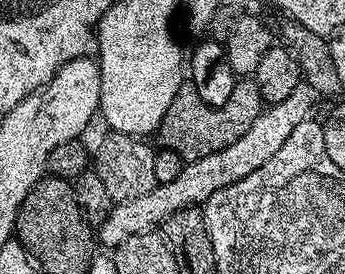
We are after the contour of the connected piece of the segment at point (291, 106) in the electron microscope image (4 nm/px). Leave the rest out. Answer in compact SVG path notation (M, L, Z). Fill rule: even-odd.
M300 81L297 89L293 89L293 93L285 97L285 101L264 106L257 121L253 121L253 125L249 125L249 130L242 137L237 137L233 145L228 145L226 149L220 149L217 153L209 153L209 157L184 163L181 174L174 181L156 183L153 189L149 189L149 193L141 193L141 197L115 203L112 211L104 217L103 224L100 227L98 224L98 242L102 246L104 243L107 249L117 248L121 241L129 237L156 230L166 219L173 217L173 213L206 203L209 197L213 197L213 193L217 193L217 189L225 189L241 181L241 177L249 177L253 169L261 169L261 165L265 165L265 161L269 161L269 157L273 157L273 153L277 153L277 149L281 149L281 145L289 141L289 136L293 134L293 129L297 129L297 125L312 118L311 106L315 102L317 96L311 90L311 86L306 81Z

